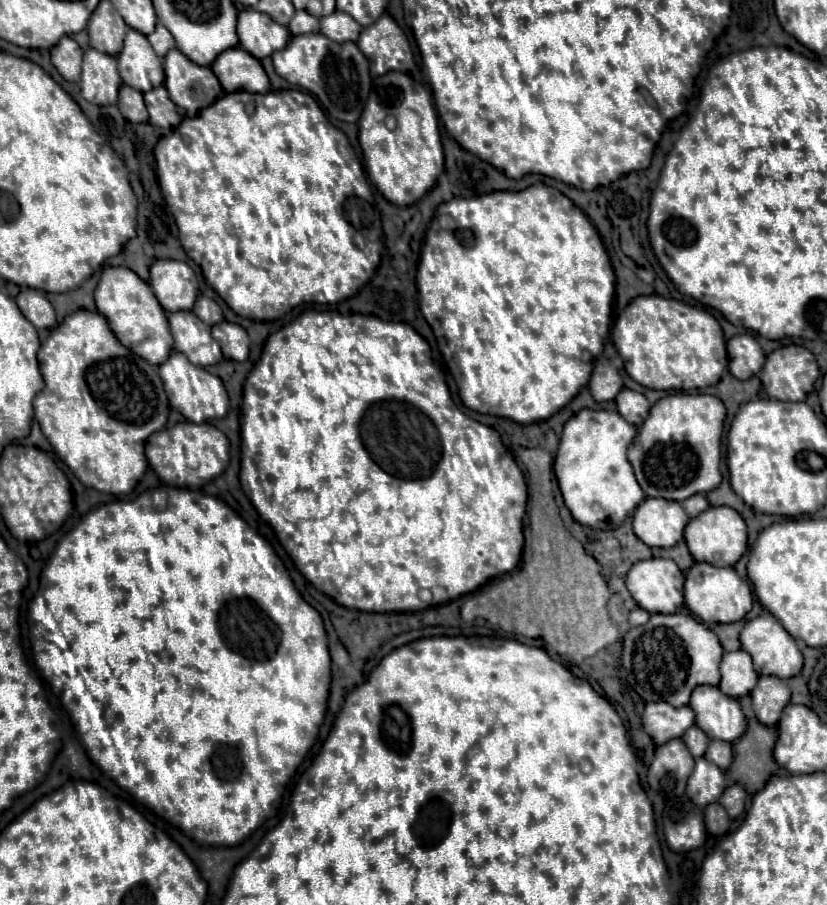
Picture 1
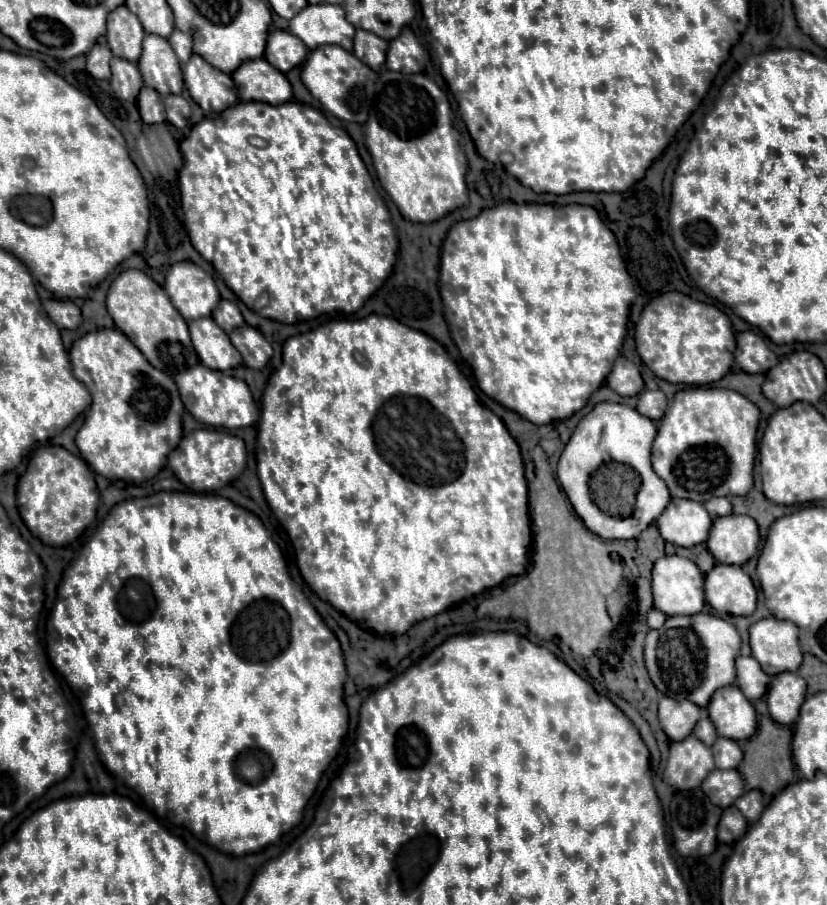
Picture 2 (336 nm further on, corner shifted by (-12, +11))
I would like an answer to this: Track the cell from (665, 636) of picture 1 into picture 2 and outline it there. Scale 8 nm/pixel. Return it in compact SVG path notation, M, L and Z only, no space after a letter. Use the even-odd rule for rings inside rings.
M698 613L690 617L668 617L660 629L654 629L646 637L644 659L652 683L660 693L676 701L692 701L698 707L706 707L716 689L732 685L736 681L734 659L740 655L740 635L732 623Z

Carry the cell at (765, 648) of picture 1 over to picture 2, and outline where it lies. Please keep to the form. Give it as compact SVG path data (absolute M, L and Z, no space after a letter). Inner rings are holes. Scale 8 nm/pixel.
M776 617L756 621L750 627L750 647L752 647L752 657L760 663L760 667L768 675L796 671L802 663L802 651L798 645L798 627L792 621L780 621Z

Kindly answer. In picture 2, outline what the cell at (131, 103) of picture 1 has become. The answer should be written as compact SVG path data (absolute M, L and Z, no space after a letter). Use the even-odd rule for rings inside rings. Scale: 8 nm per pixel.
M144 87L144 89L140 91L138 109L140 109L140 115L142 115L142 121L144 121L144 123L162 123L162 121L166 119L164 101L162 101L162 97L156 93L156 89Z

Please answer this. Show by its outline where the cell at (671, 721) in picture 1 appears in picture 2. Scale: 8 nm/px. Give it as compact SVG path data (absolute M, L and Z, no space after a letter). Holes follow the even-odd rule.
M662 697L658 703L658 719L670 741L684 741L700 719L700 707L692 705L690 701L674 701L670 697Z

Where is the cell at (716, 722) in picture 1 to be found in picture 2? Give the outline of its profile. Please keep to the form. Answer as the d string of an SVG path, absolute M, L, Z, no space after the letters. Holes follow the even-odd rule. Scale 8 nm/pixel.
M728 685L728 689L718 689L714 693L708 715L722 737L742 741L756 731L756 711L736 685Z

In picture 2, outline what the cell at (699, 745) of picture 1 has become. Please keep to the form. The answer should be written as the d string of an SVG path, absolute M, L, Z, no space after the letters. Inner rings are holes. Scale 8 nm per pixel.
M704 717L704 719L700 719L698 723L696 723L696 729L694 729L694 733L692 733L694 737L698 737L700 741L704 741L704 745L712 745L714 741L716 741L716 729L714 729L714 725L712 725L712 721L708 719L708 717Z

